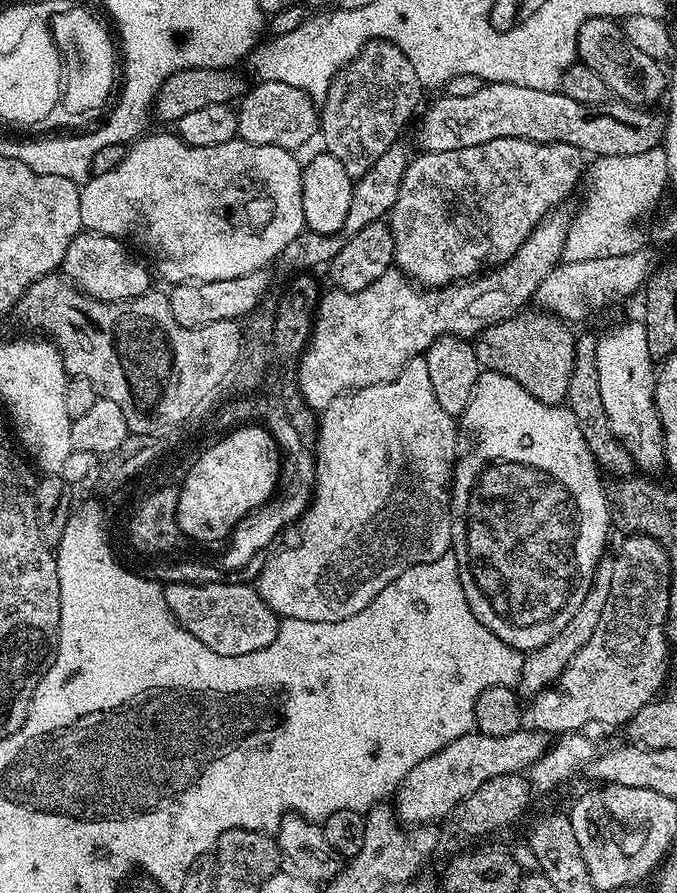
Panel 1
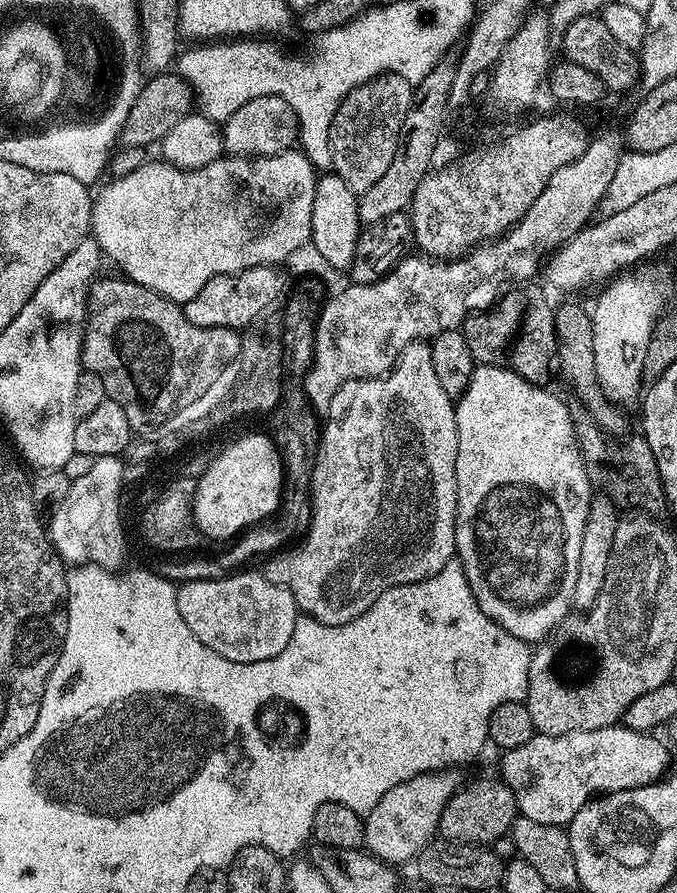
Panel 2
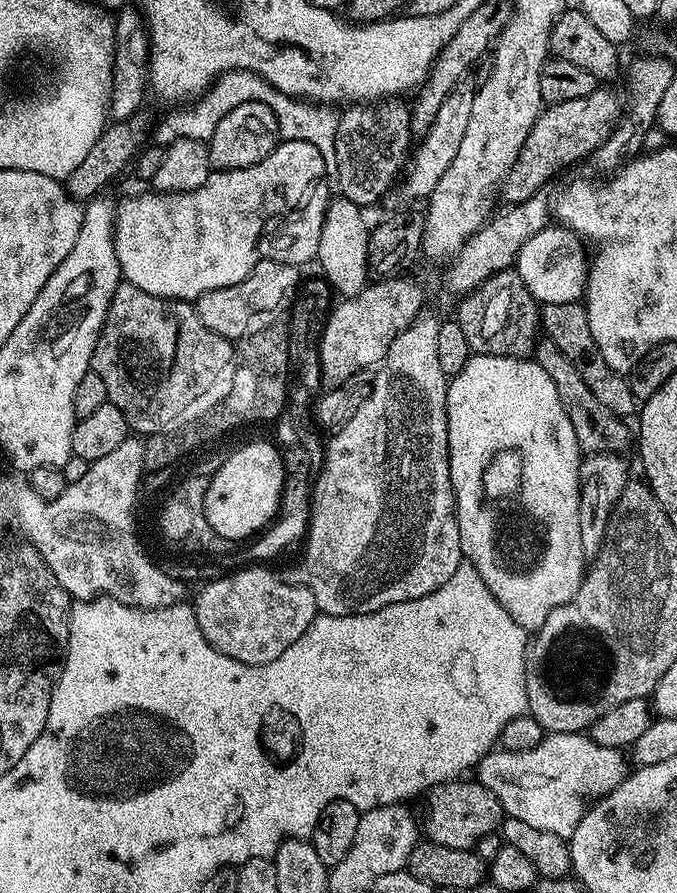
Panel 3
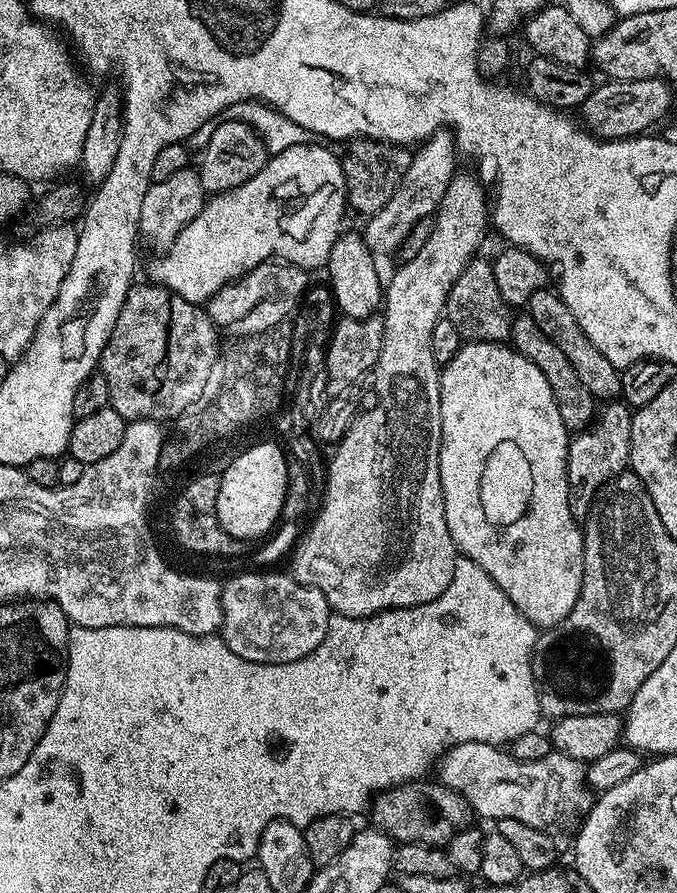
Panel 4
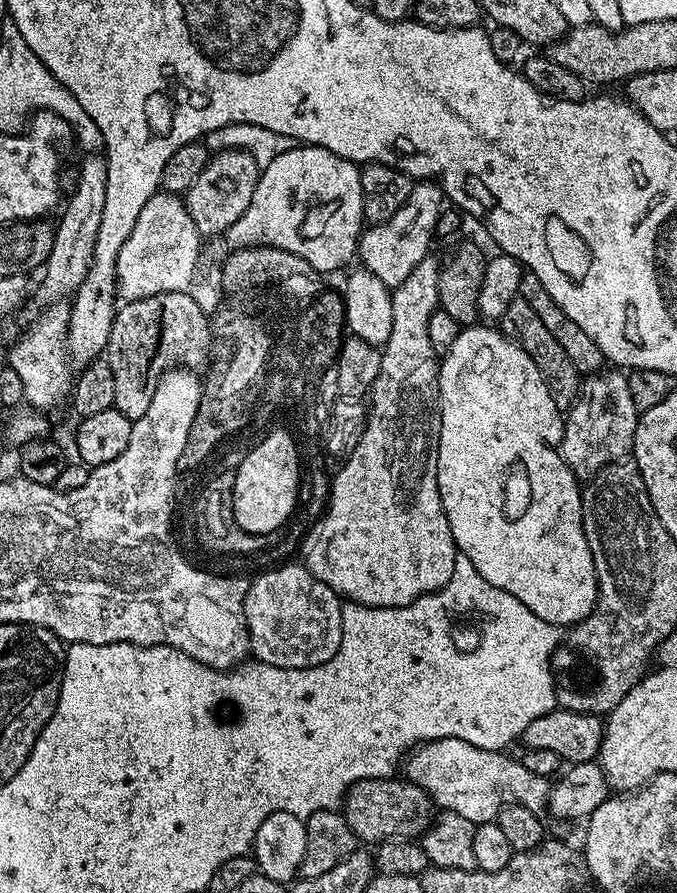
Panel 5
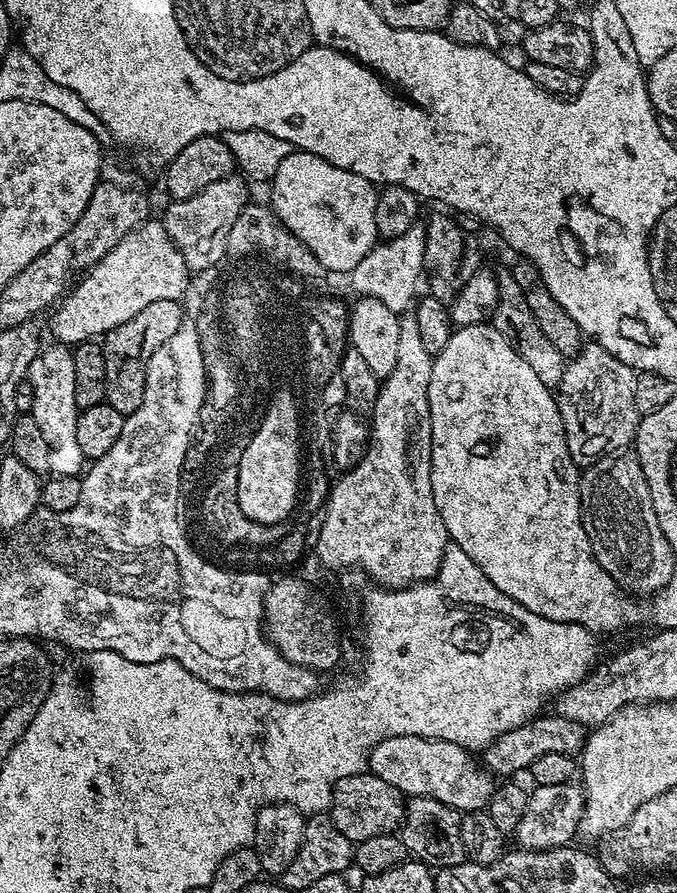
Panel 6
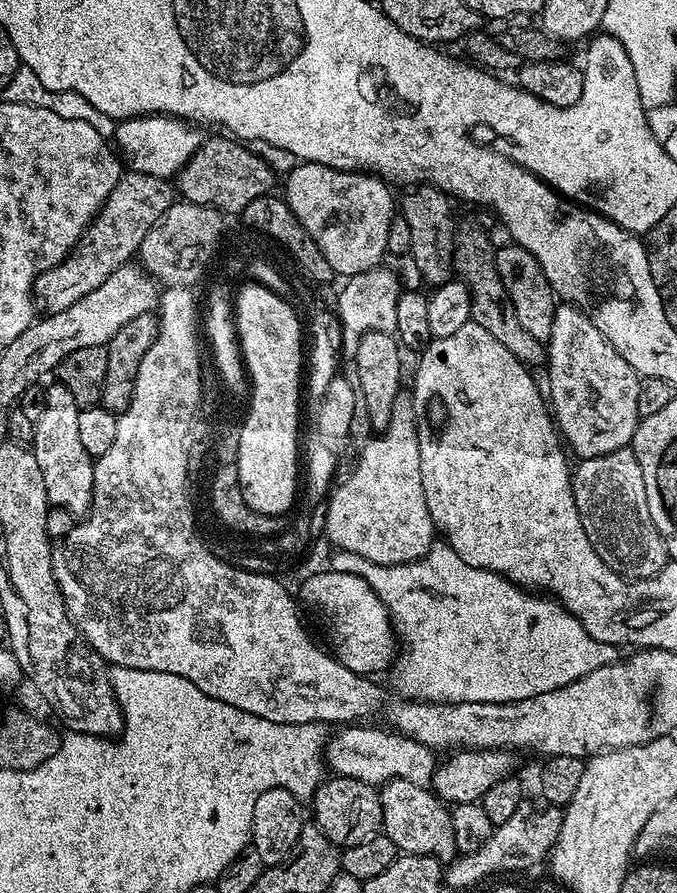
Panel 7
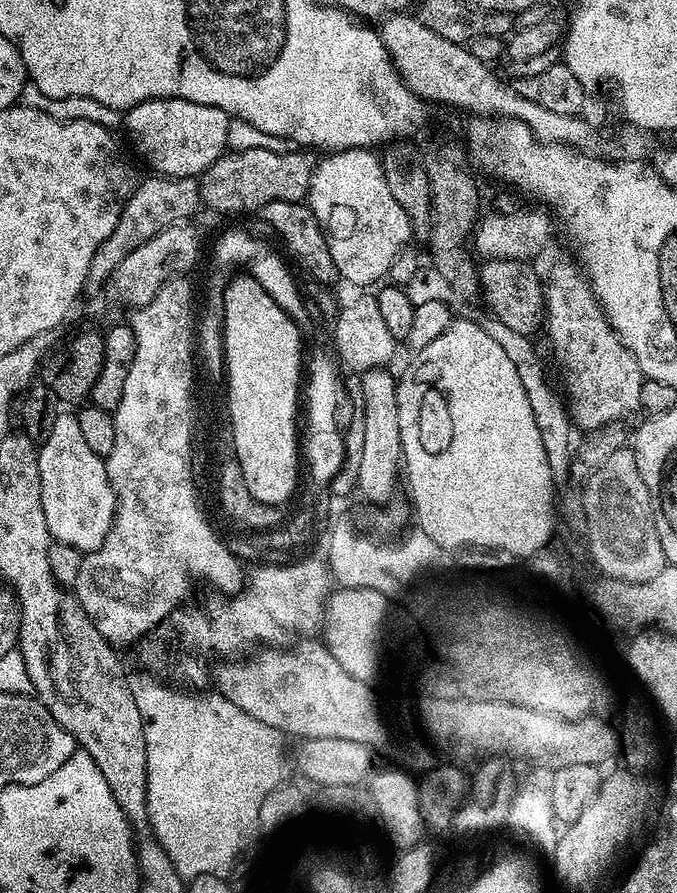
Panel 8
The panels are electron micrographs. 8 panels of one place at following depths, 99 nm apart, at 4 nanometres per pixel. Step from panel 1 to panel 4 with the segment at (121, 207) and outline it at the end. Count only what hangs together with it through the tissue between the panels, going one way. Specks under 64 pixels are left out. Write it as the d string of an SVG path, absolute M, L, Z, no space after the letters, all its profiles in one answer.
M309 142L307 144L299 144L298 146L290 146L286 150L269 155L268 160L262 166L262 170L258 170L258 174L254 174L254 178L250 178L242 186L235 188L233 192L221 192L209 195L204 201L204 209L180 231L178 238L174 238L174 242L161 255L164 257L161 260L154 261L149 266L148 272L152 275L149 276L151 283L159 284L161 288L170 289L174 294L186 298L186 302L203 305L214 294L218 294L218 290L222 290L224 284L230 283L231 280L237 280L240 276L245 276L249 270L257 268L259 264L283 262L286 264L296 264L299 268L305 270L313 270L312 268L323 269L334 250L334 242L342 234L342 229L345 227L345 225L343 226L344 210L346 211L348 203L346 178L343 177L341 157L337 154L335 156L330 149L323 148L323 146L328 147L320 142Z

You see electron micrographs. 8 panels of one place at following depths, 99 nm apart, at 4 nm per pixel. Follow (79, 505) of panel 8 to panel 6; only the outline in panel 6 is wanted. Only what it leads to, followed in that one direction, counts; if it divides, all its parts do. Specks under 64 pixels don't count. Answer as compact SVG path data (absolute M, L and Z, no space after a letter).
M68 346L45 347L29 366L26 381L33 387L30 414L38 422L38 430L46 437L50 450L50 473L54 476L80 476L86 461L78 447L80 409L74 402L74 358Z

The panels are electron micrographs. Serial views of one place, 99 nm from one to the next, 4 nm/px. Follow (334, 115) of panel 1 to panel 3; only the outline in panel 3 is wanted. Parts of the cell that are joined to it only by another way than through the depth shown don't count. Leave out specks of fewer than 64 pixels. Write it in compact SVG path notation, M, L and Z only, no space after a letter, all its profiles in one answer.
M398 98L375 101L373 104L351 105L339 115L335 131L335 158L339 195L363 208L377 202L390 188L396 174L401 173L410 150L411 111Z

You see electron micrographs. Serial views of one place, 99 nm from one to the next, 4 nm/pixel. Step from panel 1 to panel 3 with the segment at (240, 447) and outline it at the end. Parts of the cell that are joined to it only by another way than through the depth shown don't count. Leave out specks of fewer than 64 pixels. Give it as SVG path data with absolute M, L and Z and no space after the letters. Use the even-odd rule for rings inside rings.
M262 438L251 448L227 460L223 471L218 471L216 483L208 495L208 518L213 528L225 536L239 536L242 542L255 537L273 523L280 510L283 494L285 457L272 444ZM260 528L260 529L259 529Z

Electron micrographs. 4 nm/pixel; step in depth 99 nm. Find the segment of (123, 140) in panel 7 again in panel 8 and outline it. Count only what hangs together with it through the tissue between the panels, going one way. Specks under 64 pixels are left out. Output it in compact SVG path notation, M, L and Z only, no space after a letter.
M147 100L127 109L122 124L128 127L128 136L140 156L152 167L153 173L162 176L191 176L199 178L217 158L223 156L228 144L228 123L230 117L221 108L202 106L189 100Z

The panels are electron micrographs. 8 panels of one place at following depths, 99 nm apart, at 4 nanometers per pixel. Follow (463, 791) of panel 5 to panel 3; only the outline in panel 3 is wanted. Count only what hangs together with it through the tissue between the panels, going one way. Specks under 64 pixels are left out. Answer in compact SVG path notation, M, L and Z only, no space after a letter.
M553 732L545 735L540 744L525 752L493 750L480 759L478 783L486 786L504 808L505 817L513 816L538 830L550 830L550 834L571 837L573 830L582 822L584 813L604 796L610 795L630 771L625 753L618 748L598 746L591 735L579 732Z

